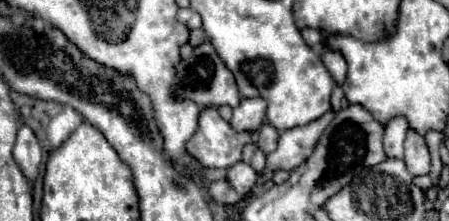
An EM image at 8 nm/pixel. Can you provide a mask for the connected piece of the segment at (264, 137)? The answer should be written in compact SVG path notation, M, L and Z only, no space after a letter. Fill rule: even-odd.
M265 123L263 127L261 127L261 131L259 131L259 149L263 151L263 153L271 153L271 151L275 151L275 147L277 147L277 139L279 139L279 133L277 133L277 129L275 127L271 127L269 123Z

